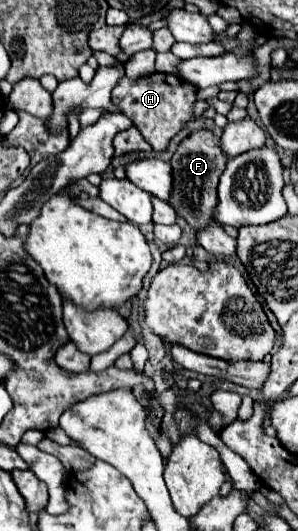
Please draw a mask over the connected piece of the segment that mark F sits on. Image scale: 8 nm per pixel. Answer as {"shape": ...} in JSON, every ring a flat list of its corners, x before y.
{"shape":[[207,129,191,133,177,149,171,159,173,167,173,195,169,205,195,229,203,229,209,221,213,221,213,211,217,207,217,183,221,173,225,171,225,163,229,157,221,151,219,137]]}

